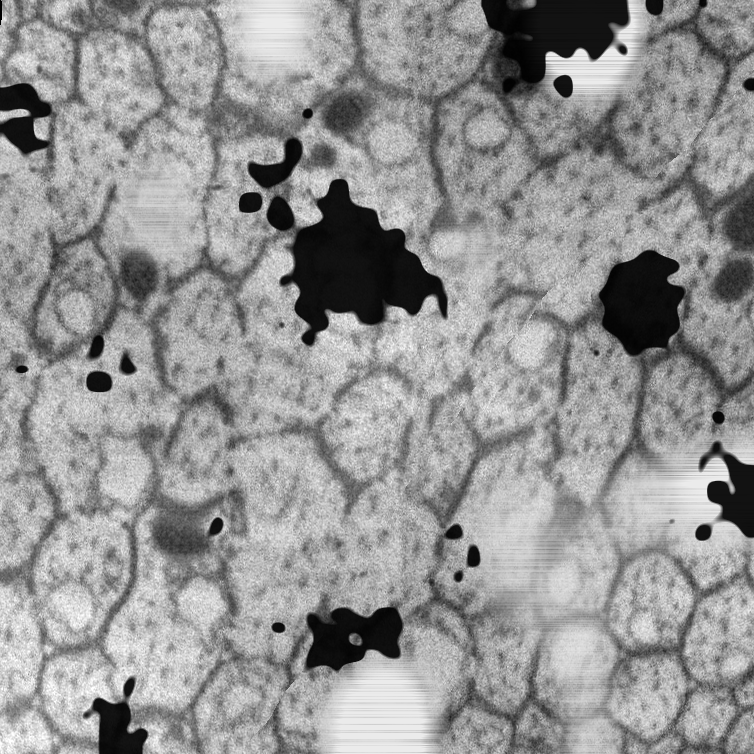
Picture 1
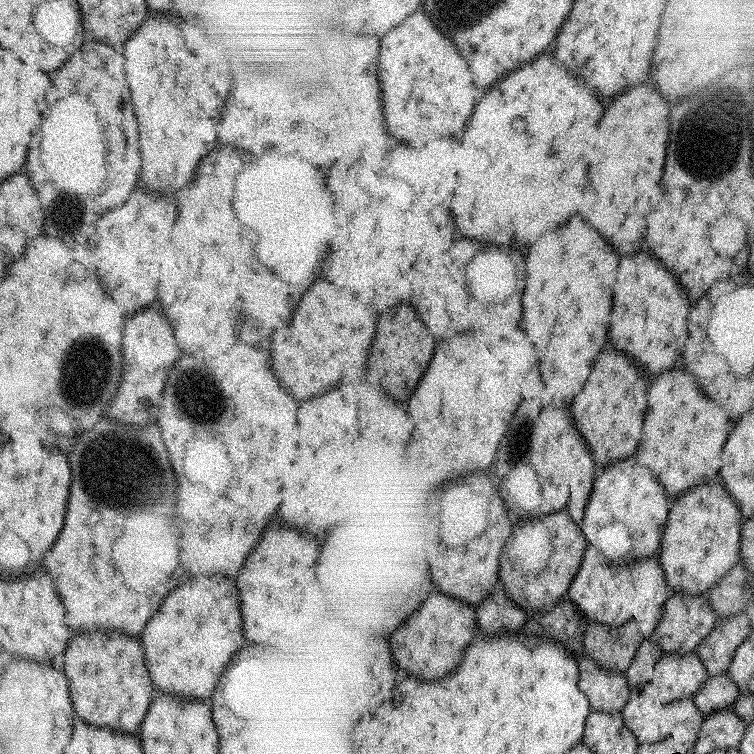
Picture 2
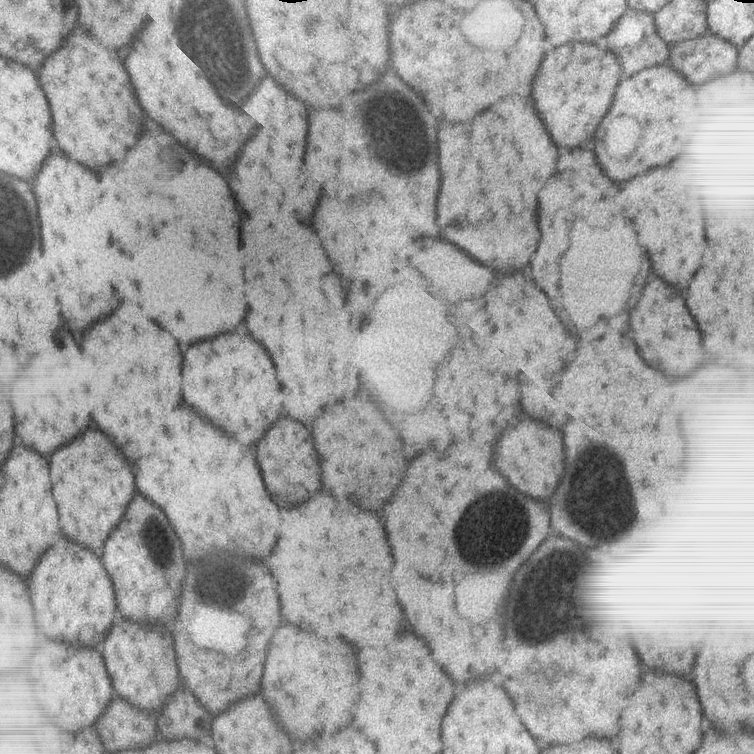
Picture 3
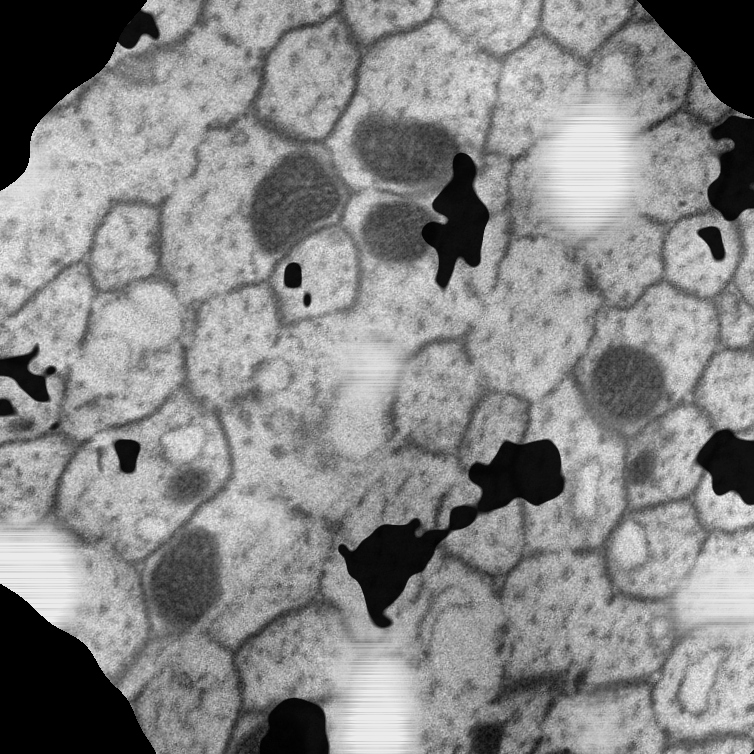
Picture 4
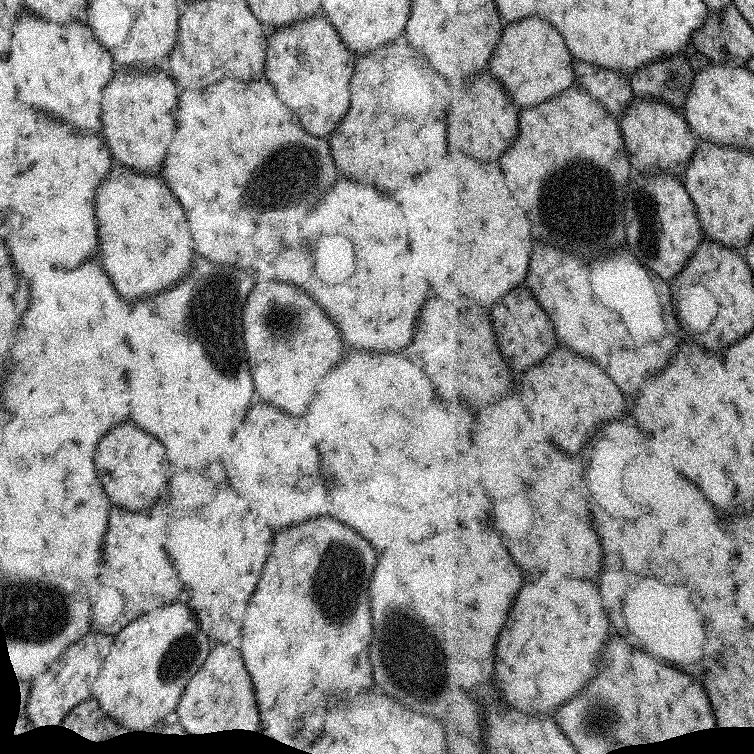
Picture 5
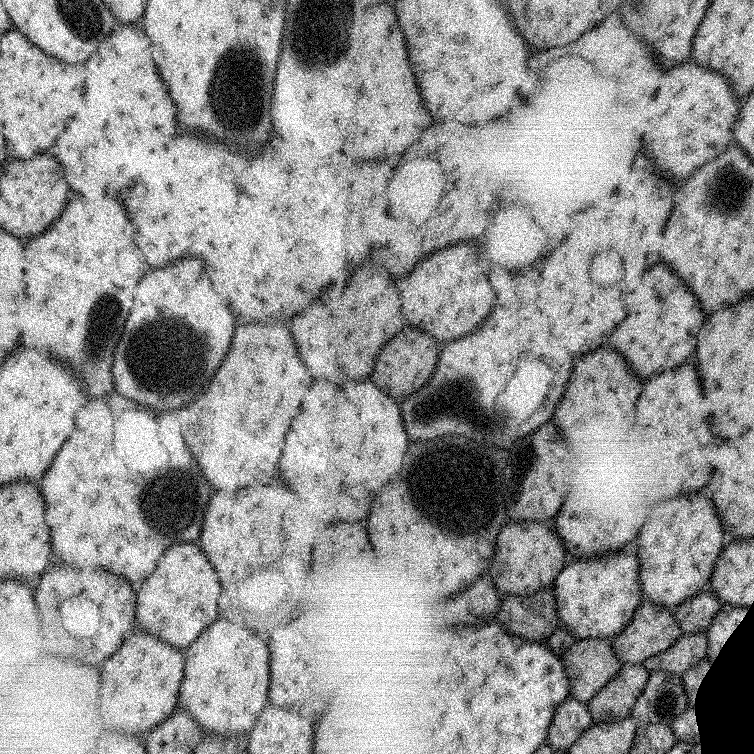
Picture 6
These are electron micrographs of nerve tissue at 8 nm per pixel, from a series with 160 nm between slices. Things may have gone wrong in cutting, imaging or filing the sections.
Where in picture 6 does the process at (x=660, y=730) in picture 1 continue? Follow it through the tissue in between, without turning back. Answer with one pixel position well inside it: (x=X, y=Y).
(x=596, y=598)

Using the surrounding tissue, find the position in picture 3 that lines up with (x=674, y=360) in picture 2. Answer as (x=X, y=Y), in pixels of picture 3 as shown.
(x=32, y=462)

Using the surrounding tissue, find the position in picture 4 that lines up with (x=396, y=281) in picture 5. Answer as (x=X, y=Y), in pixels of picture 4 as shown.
(x=436, y=322)

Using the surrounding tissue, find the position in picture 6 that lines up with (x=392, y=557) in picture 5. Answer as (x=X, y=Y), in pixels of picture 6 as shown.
(x=289, y=139)

